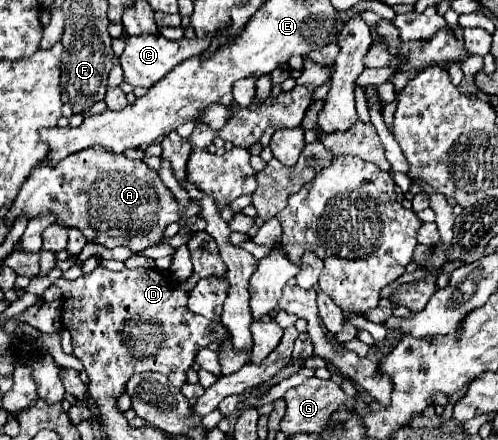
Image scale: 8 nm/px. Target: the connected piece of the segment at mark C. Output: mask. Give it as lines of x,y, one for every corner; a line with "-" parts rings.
137,35
137,37
127,37
127,45
125,51
121,53
119,61
121,61
121,69
123,69
123,79
133,85
133,87
151,87
155,85
159,79
163,79
173,67
177,67
181,61
193,57
193,55
201,55
207,47
209,47
209,39
181,39
181,41
169,41
161,35

